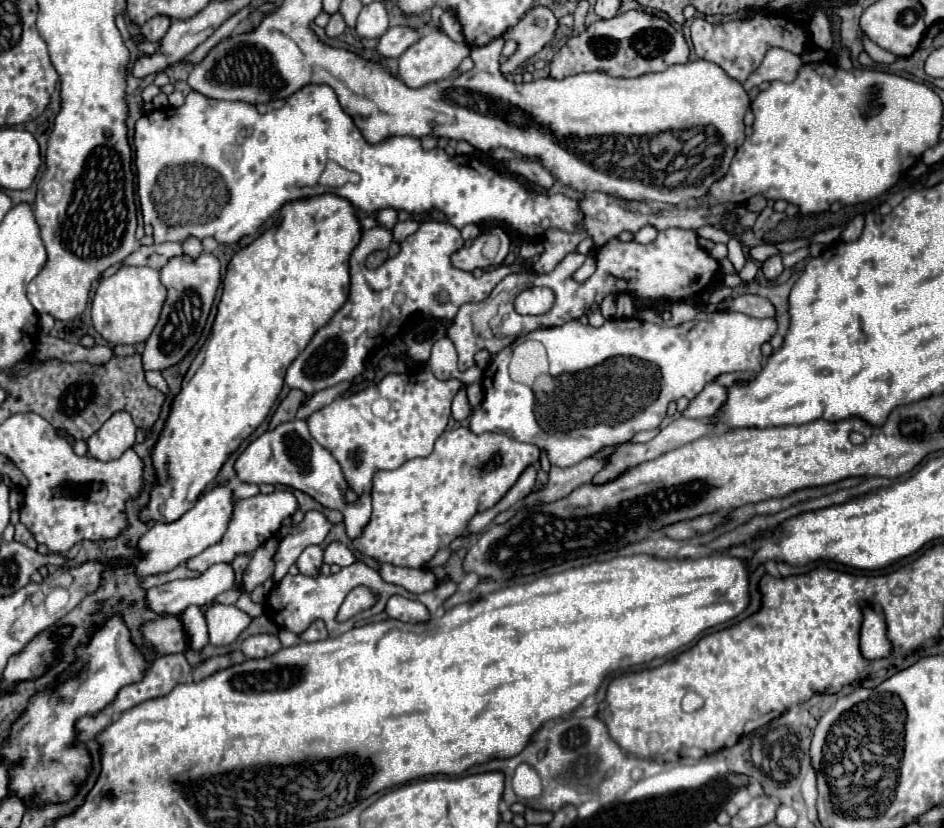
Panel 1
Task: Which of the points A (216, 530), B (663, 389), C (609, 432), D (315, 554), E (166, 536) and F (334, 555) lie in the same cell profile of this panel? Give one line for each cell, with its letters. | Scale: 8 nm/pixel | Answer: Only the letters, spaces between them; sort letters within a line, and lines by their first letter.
A E
B C
D
F

